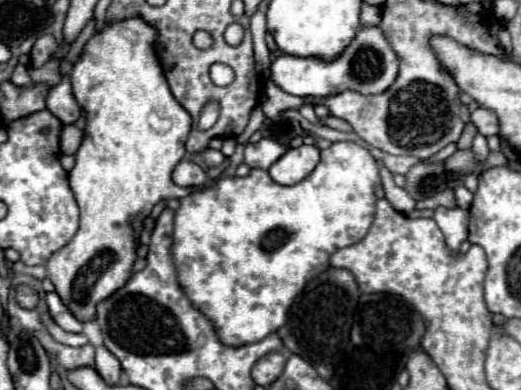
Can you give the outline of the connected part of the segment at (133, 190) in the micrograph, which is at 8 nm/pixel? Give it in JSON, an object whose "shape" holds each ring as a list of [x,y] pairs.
{"shape":[[[133,17],[131,21],[113,21],[85,43],[83,53],[71,71],[73,95],[83,107],[87,119],[85,137],[75,155],[75,167],[69,173],[69,185],[79,203],[81,221],[75,237],[63,249],[53,253],[45,267],[57,295],[81,323],[93,321],[97,303],[111,297],[111,293],[129,281],[137,259],[143,219],[151,215],[151,209],[161,201],[181,199],[191,191],[202,191],[206,187],[177,187],[171,179],[175,165],[185,153],[191,115],[175,101],[175,97],[171,97],[171,89],[167,81],[163,81],[163,71],[155,57],[153,41],[155,29],[151,29],[151,25],[143,25],[139,17]]]}

